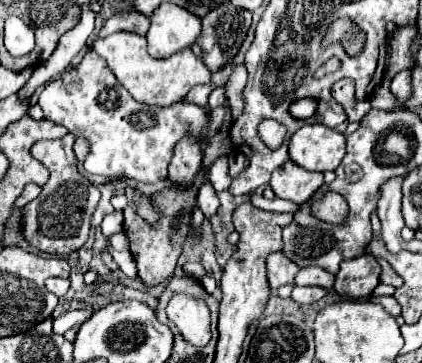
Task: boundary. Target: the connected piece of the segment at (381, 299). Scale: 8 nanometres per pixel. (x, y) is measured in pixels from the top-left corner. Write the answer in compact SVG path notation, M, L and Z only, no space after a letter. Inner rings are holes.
M371 296L370 301L380 303L395 318L401 315L401 306L394 296Z

